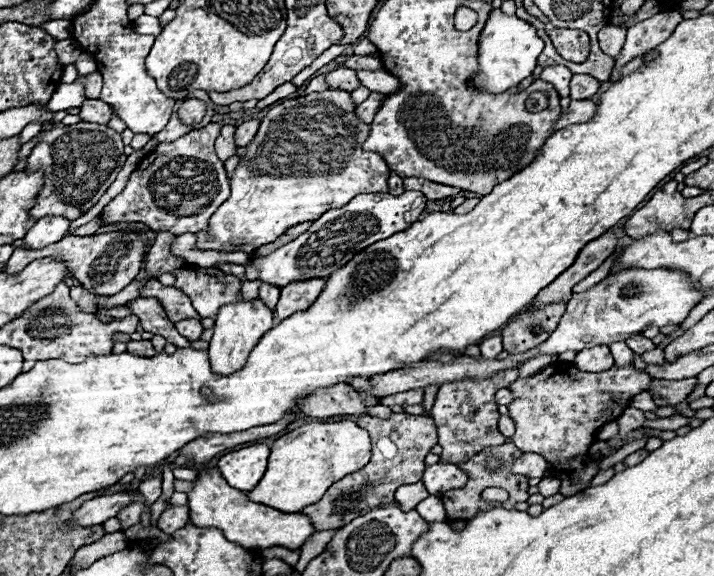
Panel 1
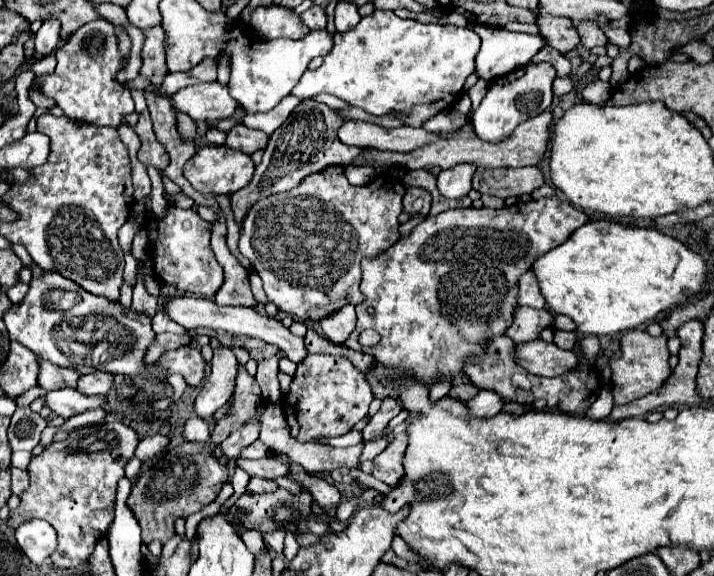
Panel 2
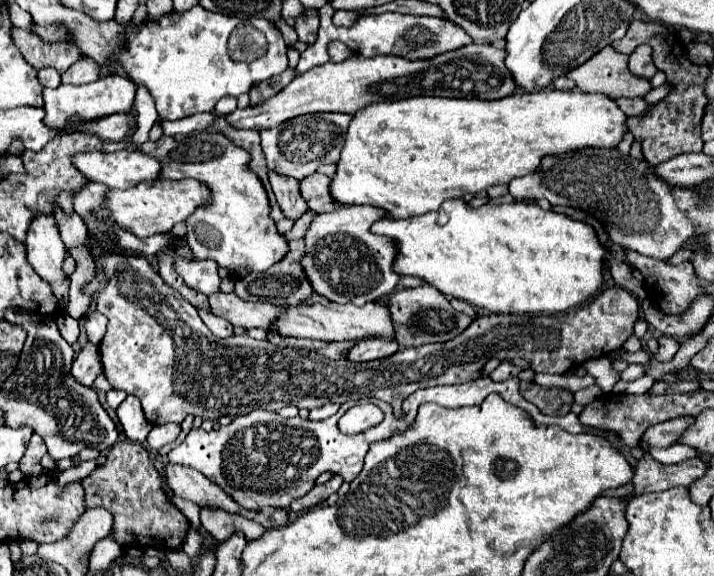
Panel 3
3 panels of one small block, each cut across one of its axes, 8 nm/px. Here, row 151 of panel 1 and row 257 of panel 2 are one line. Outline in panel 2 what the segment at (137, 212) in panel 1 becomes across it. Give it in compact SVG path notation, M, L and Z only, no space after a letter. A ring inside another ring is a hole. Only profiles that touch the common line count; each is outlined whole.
M170 206L162 220L156 220L156 218L148 218L148 220L152 220L152 224L148 224L148 230L152 234L156 234L156 244L154 244L154 250L150 248L150 254L154 254L154 272L156 272L158 280L164 284L176 284L180 292L190 292L190 294L204 296L204 298L214 296L214 292L222 284L222 268L210 250L210 228L212 228L212 224L202 220L198 216L198 212L194 212L192 208L182 210L176 206Z

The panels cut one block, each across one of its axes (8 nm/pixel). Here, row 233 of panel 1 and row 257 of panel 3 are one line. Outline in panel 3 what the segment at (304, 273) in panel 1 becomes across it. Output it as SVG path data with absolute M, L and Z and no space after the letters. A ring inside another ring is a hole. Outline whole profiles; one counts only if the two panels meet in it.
M340 206L330 214L318 214L314 218L304 236L306 256L302 258L302 266L314 292L338 304L352 302L362 306L366 302L382 300L398 288L402 276L392 268L396 262L398 244L390 242L388 236L370 232L370 226L386 216L388 212L382 208Z

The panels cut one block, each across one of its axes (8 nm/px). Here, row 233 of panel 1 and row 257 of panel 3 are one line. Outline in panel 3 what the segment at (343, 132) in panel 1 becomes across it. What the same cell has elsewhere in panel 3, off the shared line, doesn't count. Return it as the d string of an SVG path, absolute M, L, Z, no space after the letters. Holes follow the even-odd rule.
M200 132L182 142L162 136L158 142L142 144L140 150L160 162L162 178L196 178L210 188L212 200L186 220L186 242L194 256L210 258L228 268L230 276L240 278L248 272L264 272L288 254L288 240L278 232L270 216L270 202L262 182L246 166L250 154L244 148L234 146L222 134Z

